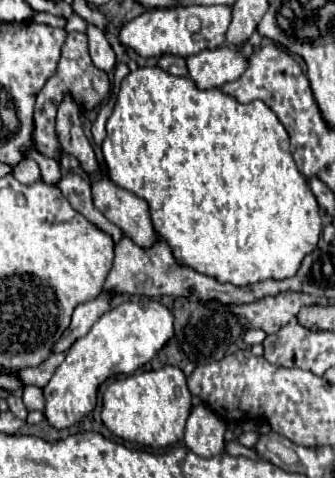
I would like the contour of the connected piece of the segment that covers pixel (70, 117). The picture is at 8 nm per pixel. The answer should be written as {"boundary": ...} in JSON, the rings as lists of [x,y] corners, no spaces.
{"boundary":[[[67,97],[59,105],[57,131],[59,131],[59,141],[61,141],[63,151],[77,157],[83,171],[87,171],[89,175],[99,173],[99,163],[95,157],[95,151],[83,133],[83,127],[79,121],[79,109],[71,97]]]}

